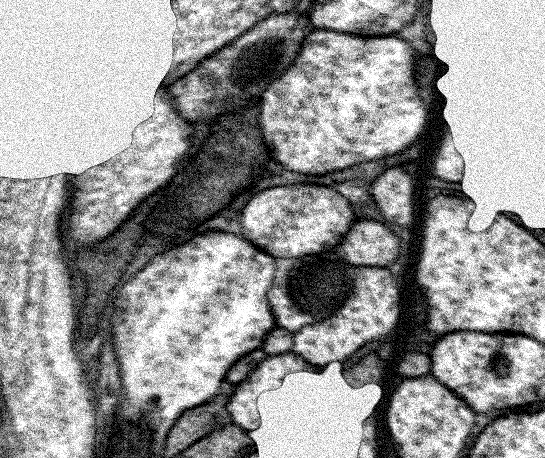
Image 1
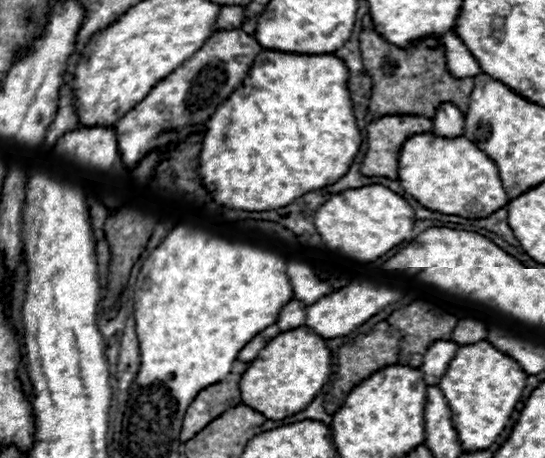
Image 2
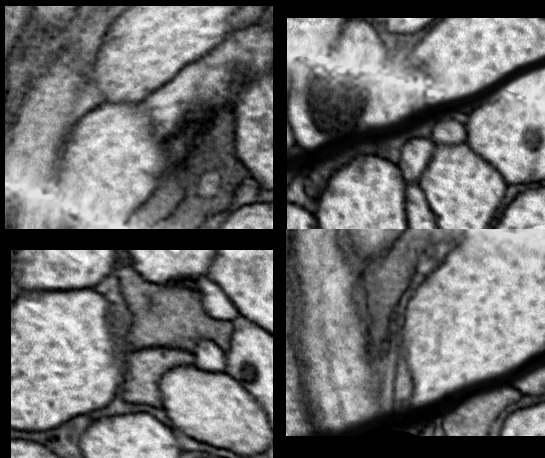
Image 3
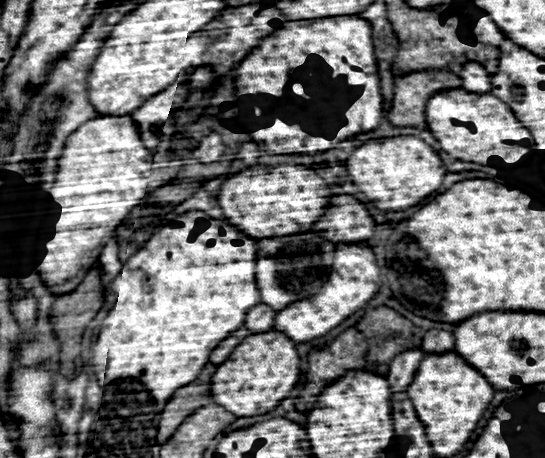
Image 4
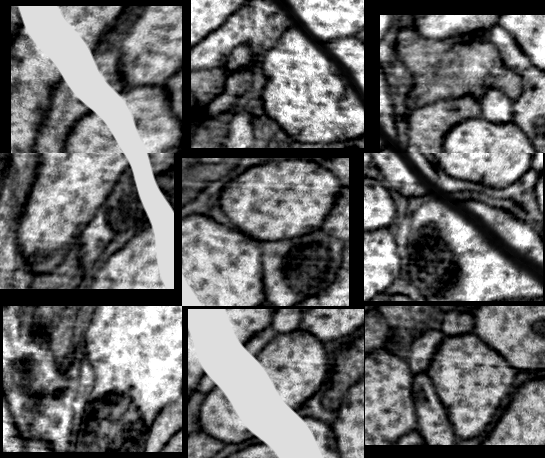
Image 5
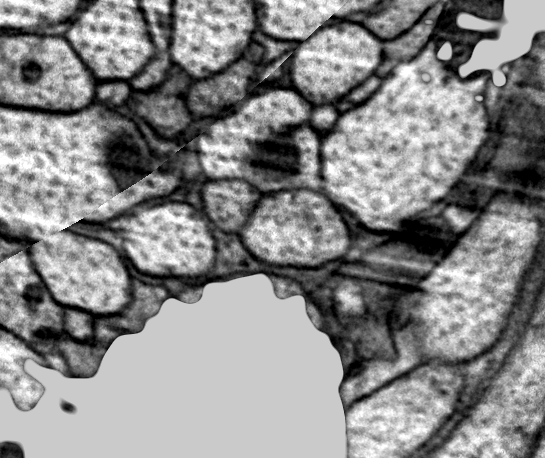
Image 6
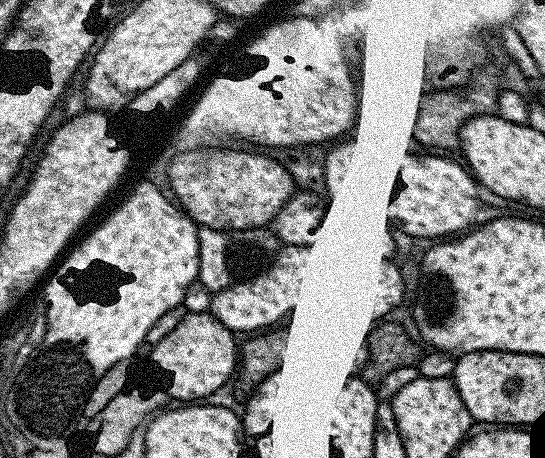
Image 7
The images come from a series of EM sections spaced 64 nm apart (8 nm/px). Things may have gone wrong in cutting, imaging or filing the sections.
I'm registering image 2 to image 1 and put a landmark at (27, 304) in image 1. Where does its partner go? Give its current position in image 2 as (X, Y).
(57, 271)

